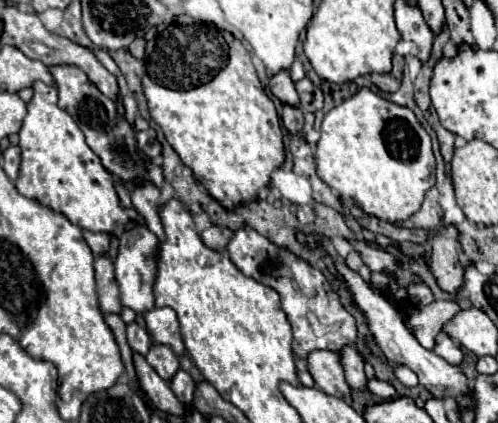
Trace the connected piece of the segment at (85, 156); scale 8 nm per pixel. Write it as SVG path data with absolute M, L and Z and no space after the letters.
M34 82L32 84L34 96L28 102L28 114L22 122L20 128L20 150L22 150L22 162L20 162L20 172L16 178L16 190L26 196L26 198L36 198L42 204L46 204L48 208L64 214L72 224L92 230L92 232L110 232L116 234L120 239L120 234L124 232L126 224L133 220L138 224L144 224L144 219L134 208L122 208L120 206L120 198L116 194L116 186L114 186L114 178L104 170L104 166L100 164L100 158L96 158L96 154L92 154L90 146L84 140L82 130L78 128L78 124L74 122L74 118L66 112L58 108L58 90L56 86L48 86L44 82Z

